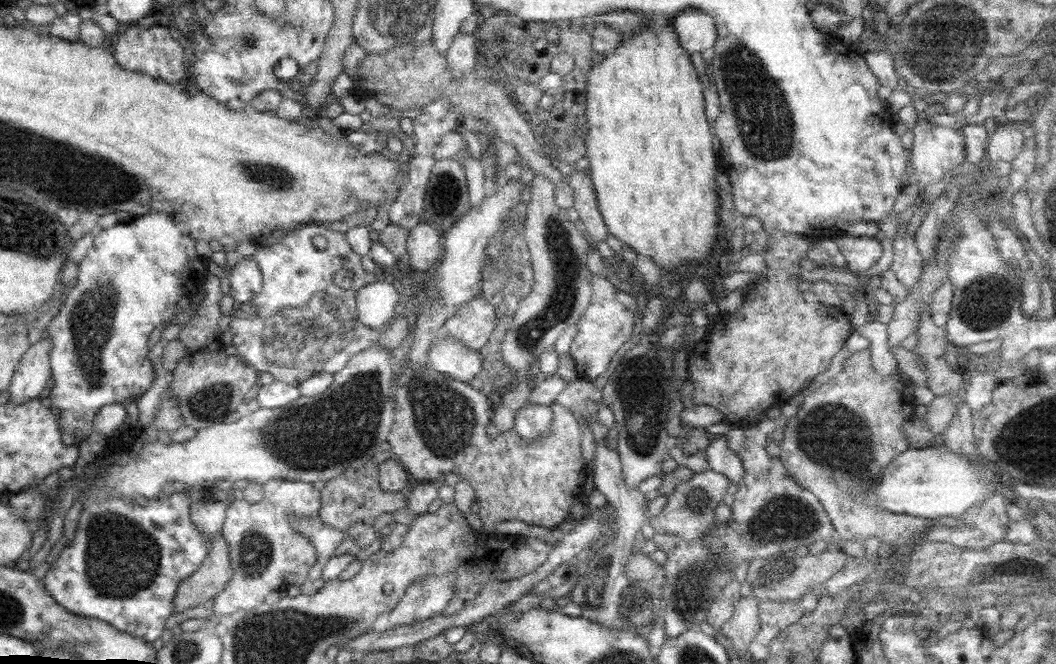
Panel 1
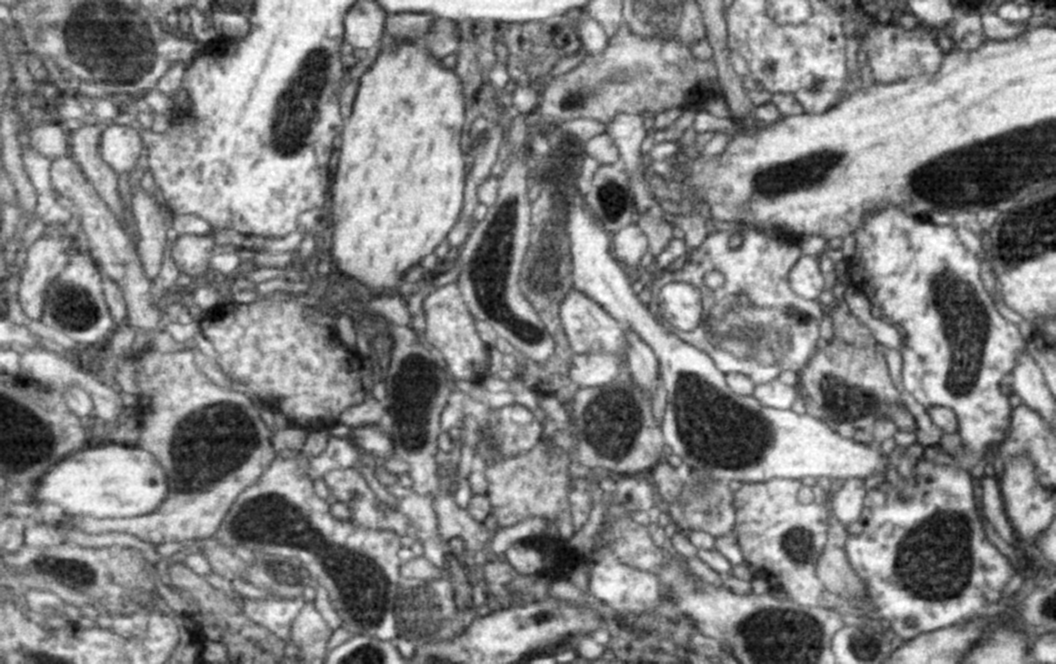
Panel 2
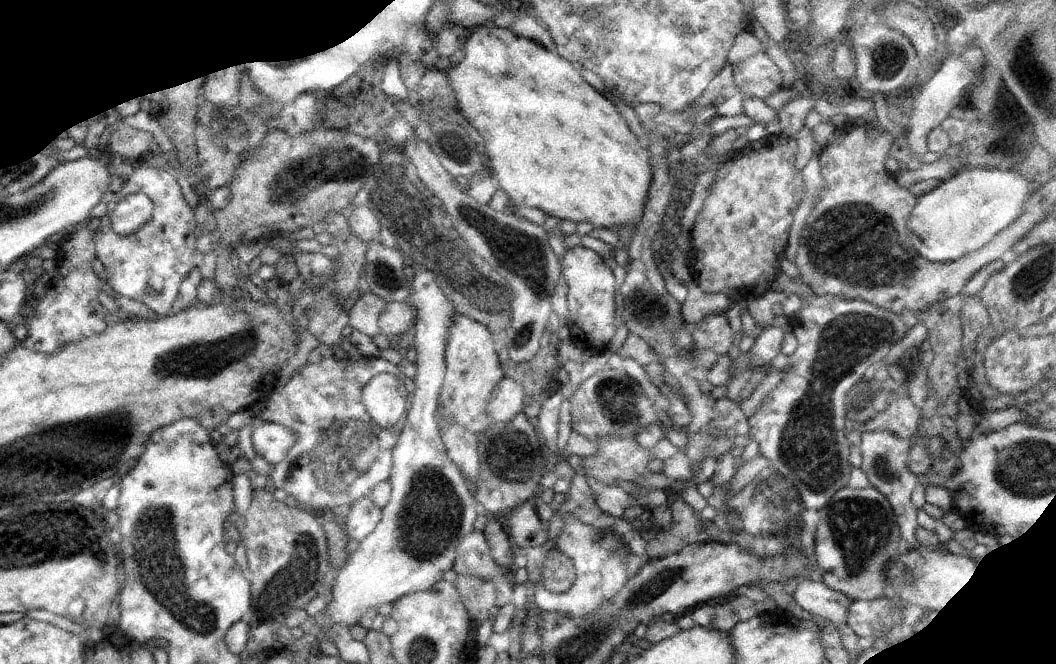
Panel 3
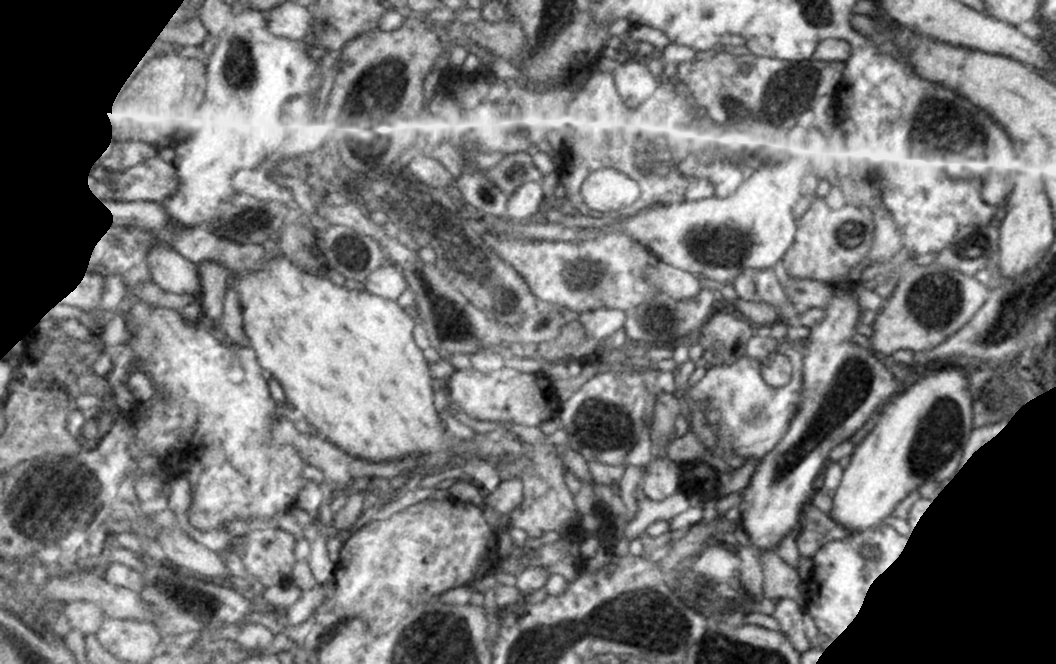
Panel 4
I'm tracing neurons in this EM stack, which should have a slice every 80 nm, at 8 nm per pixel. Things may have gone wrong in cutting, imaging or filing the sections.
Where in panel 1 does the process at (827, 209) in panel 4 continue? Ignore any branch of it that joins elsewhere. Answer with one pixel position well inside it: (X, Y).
(267, 555)

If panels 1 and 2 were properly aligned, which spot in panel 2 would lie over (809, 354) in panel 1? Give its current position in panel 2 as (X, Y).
(246, 354)

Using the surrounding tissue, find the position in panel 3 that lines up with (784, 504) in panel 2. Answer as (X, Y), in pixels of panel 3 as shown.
(413, 619)

